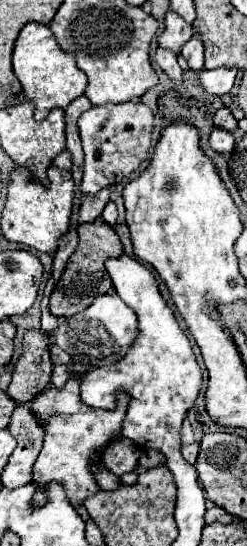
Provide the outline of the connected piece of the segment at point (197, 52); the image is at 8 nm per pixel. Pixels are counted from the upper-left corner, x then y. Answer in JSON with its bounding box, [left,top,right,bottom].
[180,37,204,71]

